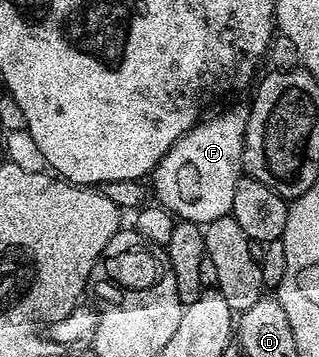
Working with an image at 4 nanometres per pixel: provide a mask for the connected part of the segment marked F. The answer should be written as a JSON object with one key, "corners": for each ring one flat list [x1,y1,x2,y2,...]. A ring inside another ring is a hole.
{"corners":[[243,105,225,111,220,118,208,117,177,139,150,175,154,201,184,222,206,224,228,217,233,208,233,192,237,192,239,179,245,174,243,141,247,131,247,112,248,107]]}

